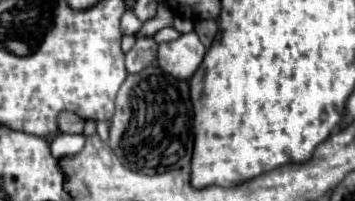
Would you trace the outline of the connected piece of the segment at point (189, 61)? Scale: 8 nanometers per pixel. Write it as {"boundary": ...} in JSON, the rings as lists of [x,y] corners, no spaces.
{"boundary":[[[192,31],[192,33],[180,35],[174,41],[160,43],[156,61],[158,61],[160,69],[170,73],[172,77],[190,79],[194,75],[194,71],[198,69],[198,65],[202,63],[204,53],[206,53],[204,45]]]}

